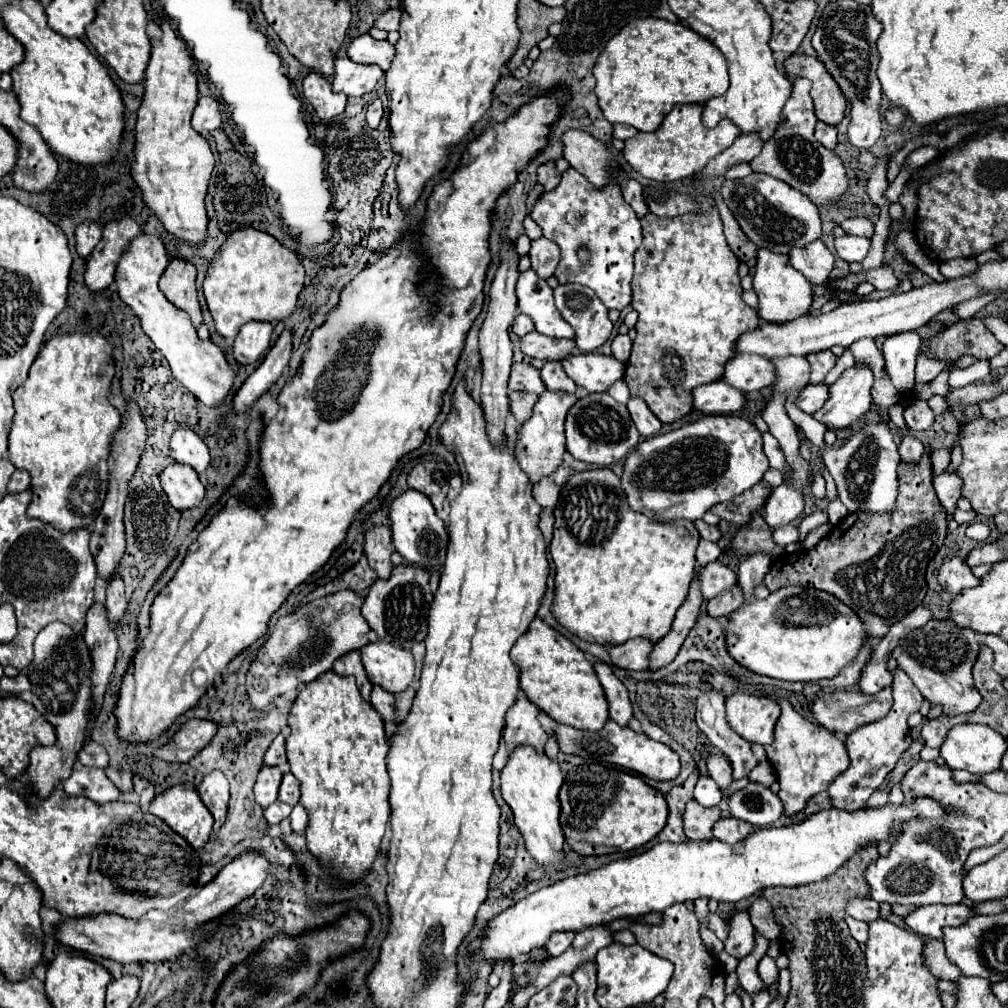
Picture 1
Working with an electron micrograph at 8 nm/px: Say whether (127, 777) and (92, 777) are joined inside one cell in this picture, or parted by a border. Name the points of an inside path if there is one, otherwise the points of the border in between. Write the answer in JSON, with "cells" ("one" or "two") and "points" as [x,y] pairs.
{"cells":"two","points":[[104,769],[104,771],[107,773],[107,776],[109,777],[109,780],[111,780],[111,782],[115,784],[115,786],[122,792],[122,794]]}

